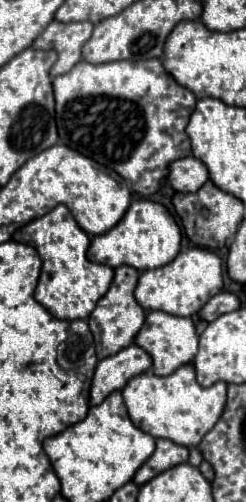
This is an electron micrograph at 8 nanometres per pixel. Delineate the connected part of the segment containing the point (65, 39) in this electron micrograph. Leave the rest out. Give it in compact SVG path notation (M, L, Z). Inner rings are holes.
M51 21L31 47L57 51L57 63L51 67L51 77L57 77L61 73L67 73L69 69L73 69L73 65L81 61L81 49L85 41L91 37L91 33L93 33L91 21L81 23Z

